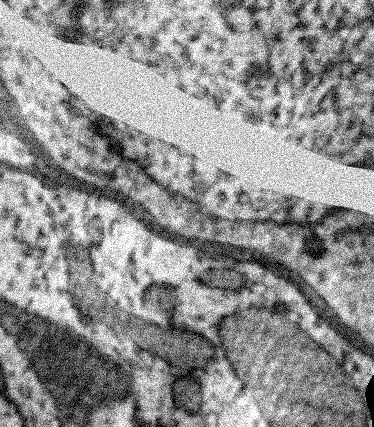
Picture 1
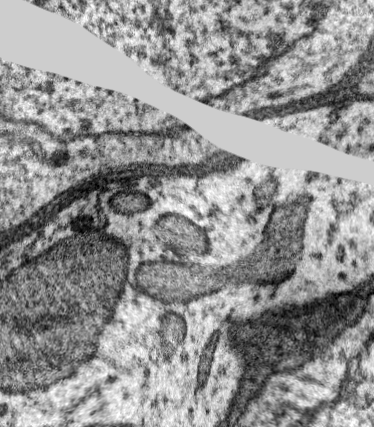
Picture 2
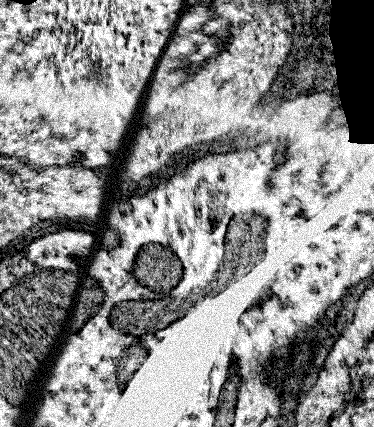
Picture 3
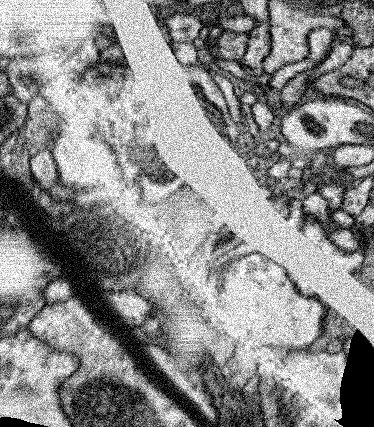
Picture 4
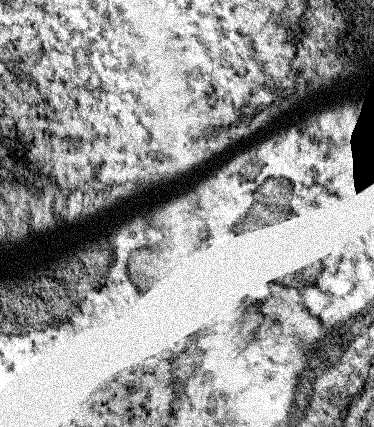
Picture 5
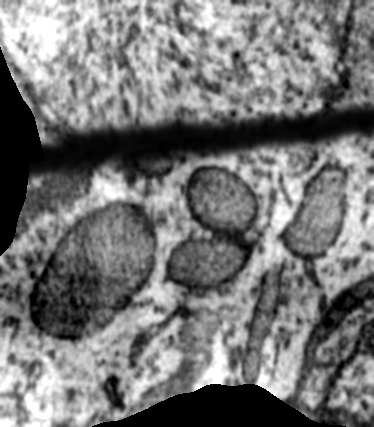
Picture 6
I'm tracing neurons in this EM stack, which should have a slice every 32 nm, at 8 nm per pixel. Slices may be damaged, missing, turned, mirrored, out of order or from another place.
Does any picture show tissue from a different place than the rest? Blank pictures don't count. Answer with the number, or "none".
4

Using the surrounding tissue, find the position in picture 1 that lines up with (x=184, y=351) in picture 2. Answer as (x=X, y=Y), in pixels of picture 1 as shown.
(x=173, y=417)

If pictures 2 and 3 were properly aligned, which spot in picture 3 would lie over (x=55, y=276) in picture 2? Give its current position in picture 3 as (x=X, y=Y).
(x=50, y=299)

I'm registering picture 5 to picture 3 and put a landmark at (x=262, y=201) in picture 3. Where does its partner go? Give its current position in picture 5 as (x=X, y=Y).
(x=293, y=169)

